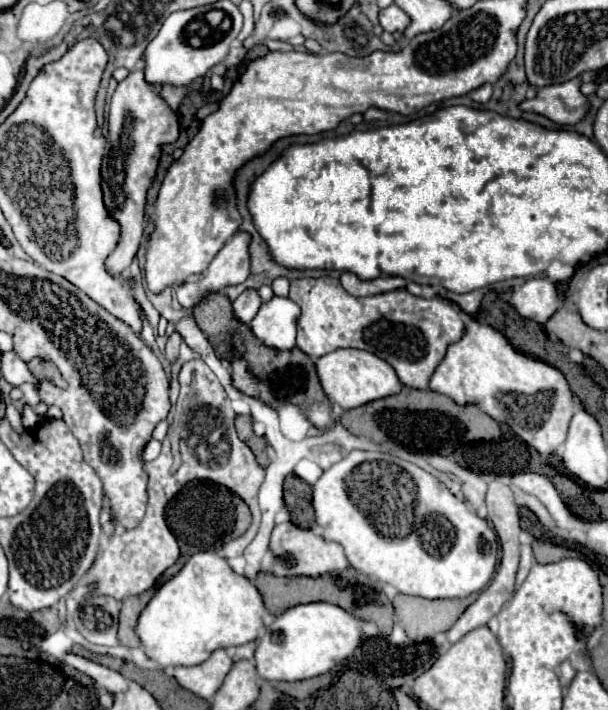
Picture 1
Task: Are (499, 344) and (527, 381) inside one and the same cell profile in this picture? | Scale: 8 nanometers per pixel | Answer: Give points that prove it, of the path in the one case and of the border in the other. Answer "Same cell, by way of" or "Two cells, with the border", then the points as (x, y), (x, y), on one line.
Same cell, by way of (515, 363)

